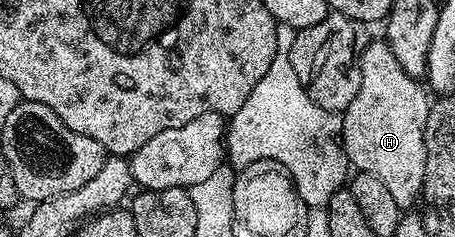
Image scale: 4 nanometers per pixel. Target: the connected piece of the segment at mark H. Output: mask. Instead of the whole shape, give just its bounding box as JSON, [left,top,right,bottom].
[340,39,429,210]

